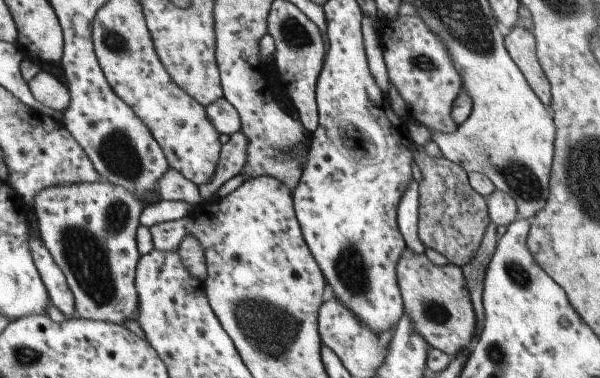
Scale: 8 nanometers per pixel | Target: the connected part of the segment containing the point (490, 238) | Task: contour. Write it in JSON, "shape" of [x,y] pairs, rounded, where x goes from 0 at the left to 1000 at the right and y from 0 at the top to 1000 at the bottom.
{"shape":[[[820,590],[815,593],[792,688],[770,709],[780,741],[787,796],[792,807],[792,825],[795,828],[795,852],[798,854],[795,892],[800,892],[810,854],[805,780],[808,775],[810,720],[820,690],[820,677],[823,677],[825,659],[830,653],[832,635],[827,632],[827,598]]]}

